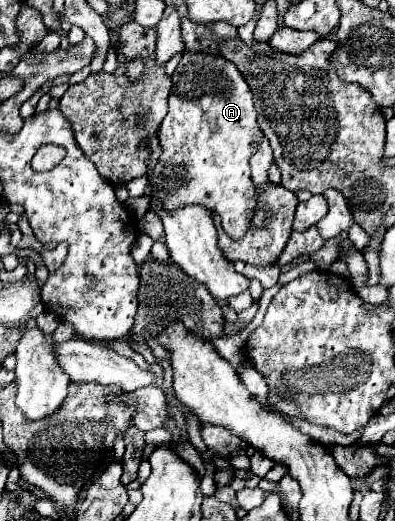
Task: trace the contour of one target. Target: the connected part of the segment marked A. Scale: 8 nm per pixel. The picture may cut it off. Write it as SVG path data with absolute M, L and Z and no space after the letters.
M183 51L183 57L171 75L173 87L169 93L169 113L159 127L159 141L163 153L149 177L149 195L167 203L167 209L179 205L203 205L221 217L221 225L231 239L243 237L251 221L251 209L257 205L253 181L249 177L249 157L255 151L255 141L263 135L257 125L253 107L253 93L239 69L221 55Z

